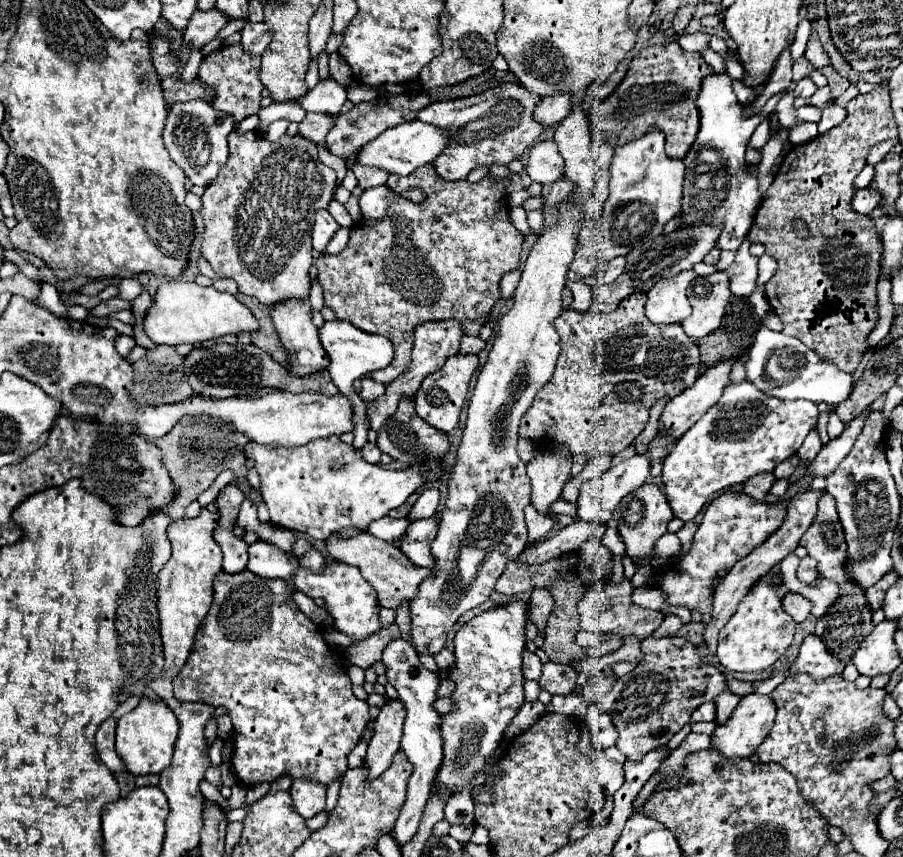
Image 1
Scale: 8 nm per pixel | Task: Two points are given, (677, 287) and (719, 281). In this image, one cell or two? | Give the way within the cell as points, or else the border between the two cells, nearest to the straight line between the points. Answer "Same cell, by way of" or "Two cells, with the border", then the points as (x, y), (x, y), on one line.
Two cells, with the border (681, 323), (692, 314), (687, 292), (688, 287), (697, 276)

